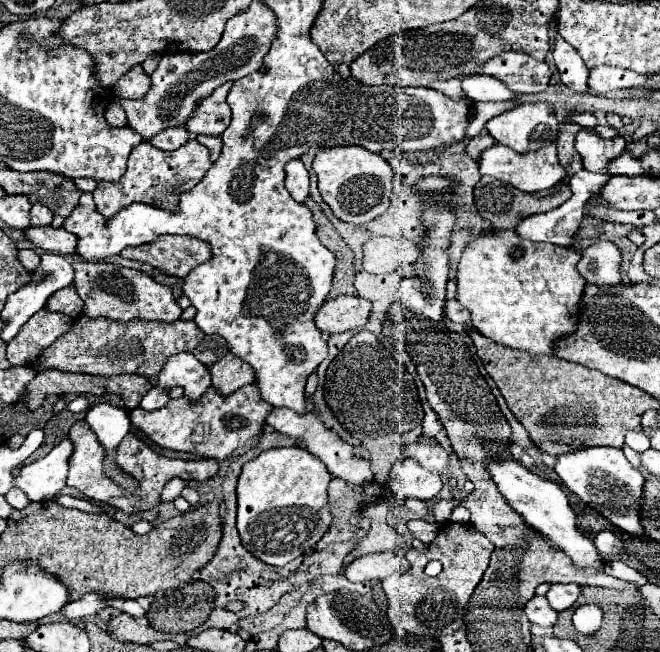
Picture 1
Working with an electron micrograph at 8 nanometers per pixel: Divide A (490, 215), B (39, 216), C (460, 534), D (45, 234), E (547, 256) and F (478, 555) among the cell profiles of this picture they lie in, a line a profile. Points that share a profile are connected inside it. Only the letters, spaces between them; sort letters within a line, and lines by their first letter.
A
B
C F
D
E

